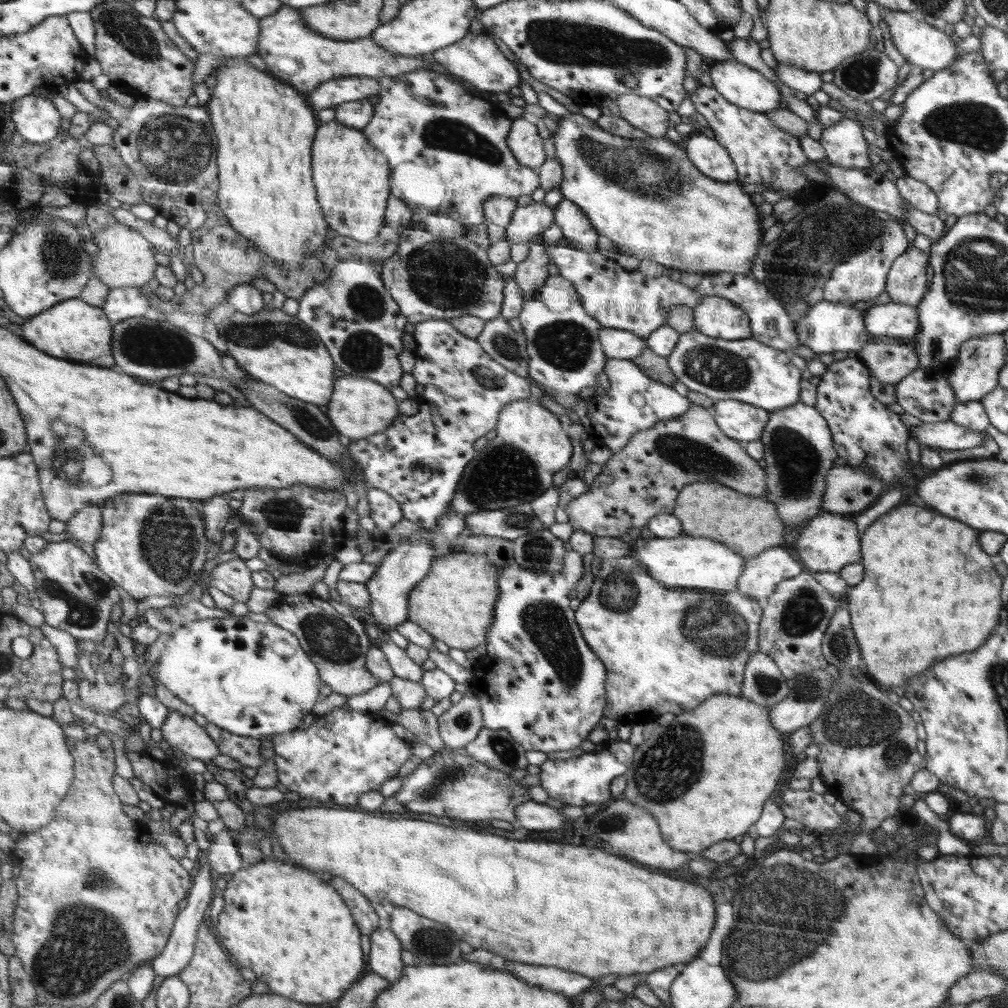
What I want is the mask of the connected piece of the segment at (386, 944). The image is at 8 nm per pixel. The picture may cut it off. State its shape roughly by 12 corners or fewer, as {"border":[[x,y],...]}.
{"border":[[380,925],[369,936],[370,968],[389,981],[402,978],[402,944]]}

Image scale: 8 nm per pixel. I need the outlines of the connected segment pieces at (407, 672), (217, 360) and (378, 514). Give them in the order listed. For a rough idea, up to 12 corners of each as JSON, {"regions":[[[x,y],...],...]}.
{"regions":[[[389,638],[376,645],[396,677],[420,683],[424,670]],[[168,321],[114,326],[114,370],[159,382],[182,374],[240,388],[230,352]],[[369,489],[366,500],[376,533],[390,533],[404,512],[385,490]]]}

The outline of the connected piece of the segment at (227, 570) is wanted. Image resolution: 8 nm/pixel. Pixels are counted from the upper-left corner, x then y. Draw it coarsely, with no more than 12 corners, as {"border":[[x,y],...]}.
{"border":[[237,558],[210,572],[215,586],[236,601],[248,602],[252,571]]}

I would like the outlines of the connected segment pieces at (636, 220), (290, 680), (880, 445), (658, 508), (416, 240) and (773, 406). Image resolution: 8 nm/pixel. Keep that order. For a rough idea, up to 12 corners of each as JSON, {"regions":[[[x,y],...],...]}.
{"regions":[[[561,116],[563,200],[620,254],[750,270],[755,205],[666,137]],[[204,619],[156,672],[217,724],[298,728],[319,668],[272,622]],[[834,361],[816,409],[850,467],[890,486],[912,468],[910,430],[876,400],[869,368]],[[712,409],[640,430],[566,504],[618,537],[695,482],[766,499],[766,470]],[[418,225],[379,265],[409,322],[501,316],[509,276]],[[681,334],[668,365],[715,402],[772,412],[800,370],[753,336]]]}

